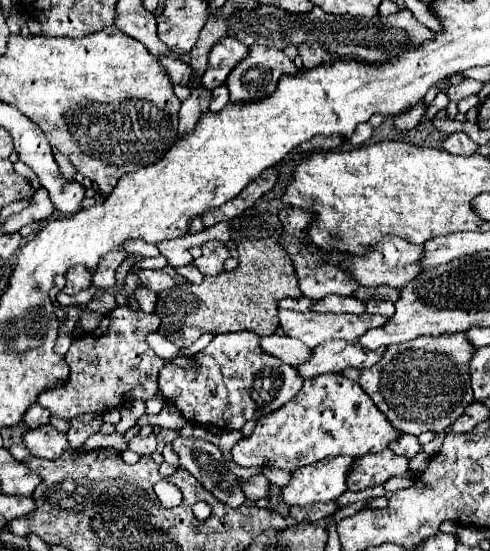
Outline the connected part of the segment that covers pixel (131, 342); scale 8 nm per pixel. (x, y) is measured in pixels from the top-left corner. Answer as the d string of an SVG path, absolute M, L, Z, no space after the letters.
M140 307L112 309L94 331L86 331L72 341L66 353L70 367L66 387L44 391L38 397L38 405L48 409L54 417L72 419L82 413L100 415L128 401L150 401L158 391L156 379L164 361L150 349L146 335L158 331L158 325L158 315L144 313Z

